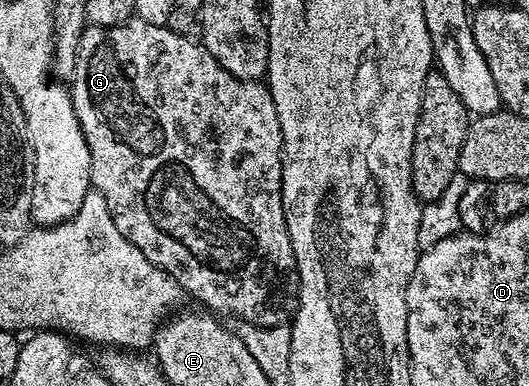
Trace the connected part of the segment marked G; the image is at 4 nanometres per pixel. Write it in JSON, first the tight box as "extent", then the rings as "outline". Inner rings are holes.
{"extent":[71,18,301,328],"outline":[[[130,18],[123,24],[116,24],[114,28],[86,27],[79,42],[71,95],[73,109],[79,118],[79,126],[91,154],[92,187],[103,194],[103,202],[107,202],[107,210],[121,233],[135,247],[143,250],[152,264],[162,268],[177,283],[182,293],[189,295],[190,292],[199,303],[206,304],[201,306],[210,313],[220,314],[222,317],[234,316],[237,322],[254,324],[257,328],[289,324],[297,312],[297,296],[301,292],[301,283],[296,269],[295,250],[291,250],[291,238],[287,234],[287,222],[281,205],[283,130],[279,126],[279,114],[275,110],[275,102],[268,87],[256,80],[240,80],[223,70],[223,66],[215,62],[215,58],[205,49],[200,39],[173,33],[164,24],[148,24]]]}

